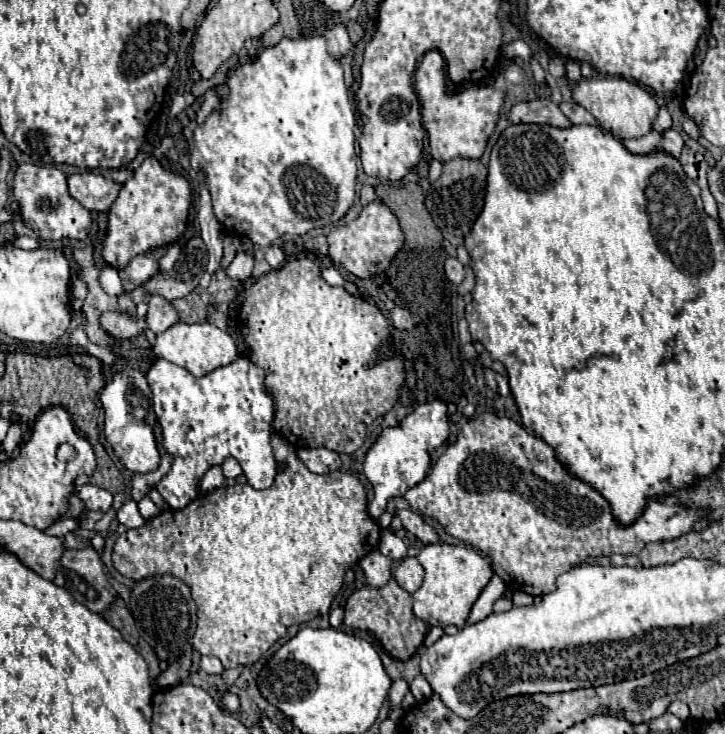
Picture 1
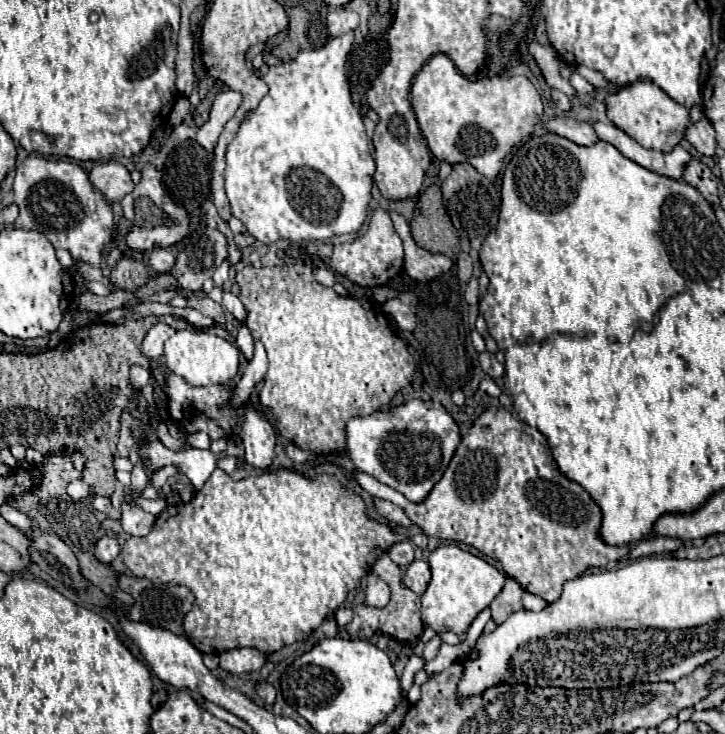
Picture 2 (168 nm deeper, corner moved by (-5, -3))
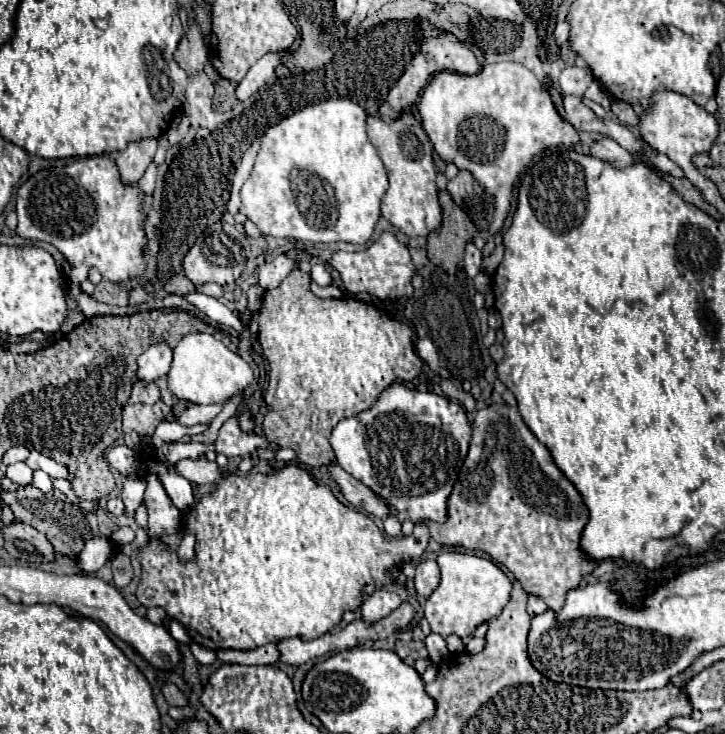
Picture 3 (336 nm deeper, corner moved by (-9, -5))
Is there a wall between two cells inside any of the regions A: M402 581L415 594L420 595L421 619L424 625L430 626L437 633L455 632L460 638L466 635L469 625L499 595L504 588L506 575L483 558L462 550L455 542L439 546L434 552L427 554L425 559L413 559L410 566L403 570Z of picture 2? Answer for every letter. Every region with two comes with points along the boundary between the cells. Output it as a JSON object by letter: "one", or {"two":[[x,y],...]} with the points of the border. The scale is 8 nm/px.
{"A":{"two":[[426,557],[431,575],[424,592],[420,595]]}}

